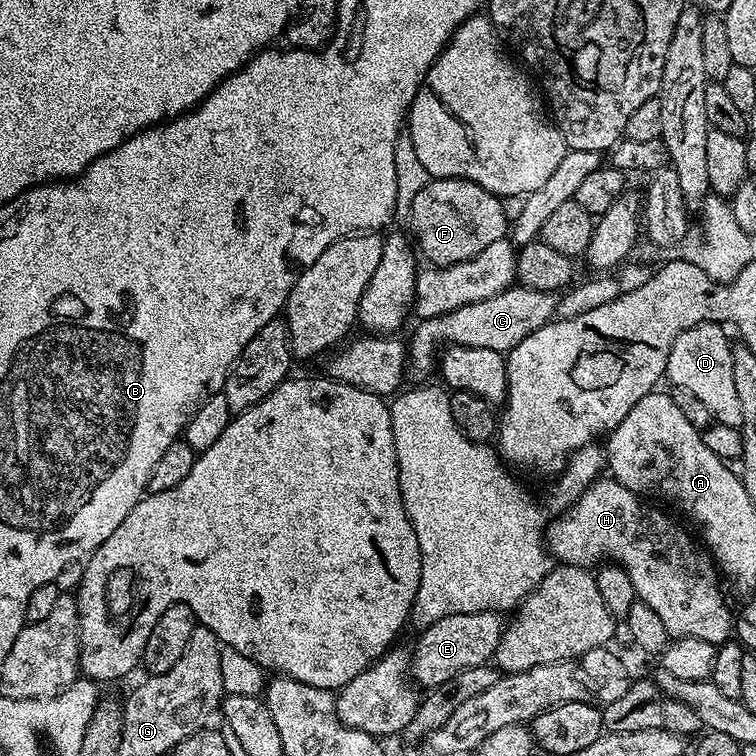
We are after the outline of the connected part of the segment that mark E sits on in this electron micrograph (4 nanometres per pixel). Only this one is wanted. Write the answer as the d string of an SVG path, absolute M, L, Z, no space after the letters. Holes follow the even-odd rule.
M501 613L450 614L430 627L423 629L412 648L410 676L421 689L437 688L442 682L450 682L462 670L470 666L489 663L496 655L496 647L504 633L505 621ZM424 687L424 688L423 688Z

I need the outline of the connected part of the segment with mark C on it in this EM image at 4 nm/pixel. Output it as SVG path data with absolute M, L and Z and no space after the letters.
M513 286L508 288L502 294L498 294L494 298L486 298L486 302L474 302L462 306L453 312L447 312L441 316L435 316L429 320L420 320L417 328L412 332L412 341L409 339L406 344L406 360L416 372L433 371L434 365L438 360L438 347L436 343L439 340L448 340L449 345L461 344L462 346L482 346L486 350L494 350L495 352L503 352L505 354L511 352L514 346L518 346L518 342L522 342L522 338L526 338L530 334L534 334L534 330L538 330L542 326L546 326L556 316L557 297L550 292L543 292L540 289L521 288Z

